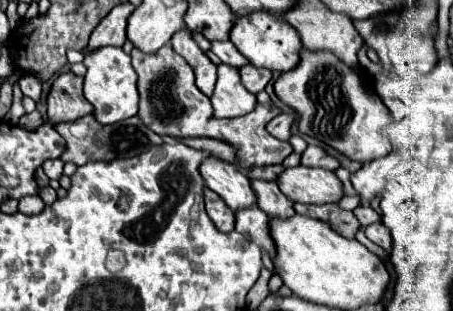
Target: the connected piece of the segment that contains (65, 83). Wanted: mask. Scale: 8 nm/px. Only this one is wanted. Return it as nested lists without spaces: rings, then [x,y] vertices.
[[[69,73],[59,75],[53,81],[53,87],[47,97],[47,107],[49,107],[49,121],[63,123],[63,121],[75,121],[83,115],[89,115],[93,107],[85,101],[83,95],[83,77]]]

